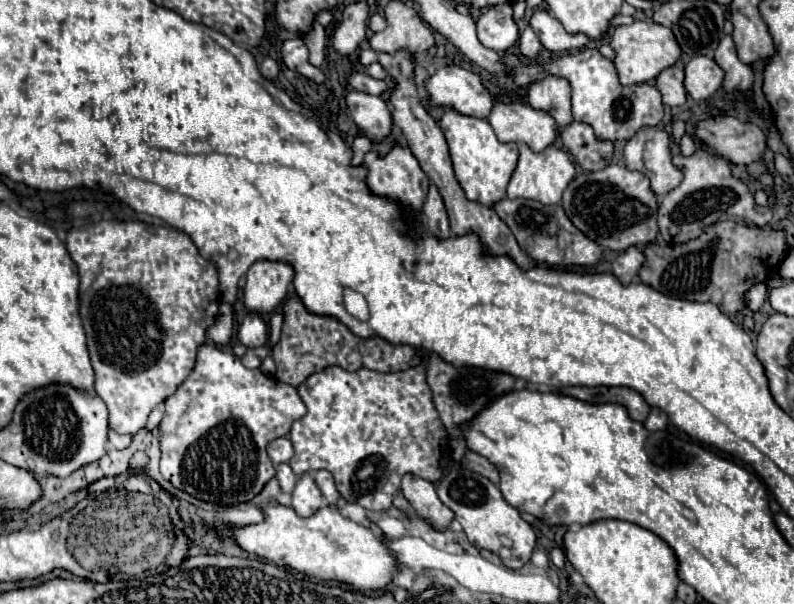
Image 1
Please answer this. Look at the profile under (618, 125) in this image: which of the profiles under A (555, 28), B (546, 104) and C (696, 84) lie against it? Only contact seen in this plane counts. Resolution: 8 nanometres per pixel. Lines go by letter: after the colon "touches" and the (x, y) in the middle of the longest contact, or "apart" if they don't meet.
A: touches (571, 50)
B: touches (570, 89)
C: apart

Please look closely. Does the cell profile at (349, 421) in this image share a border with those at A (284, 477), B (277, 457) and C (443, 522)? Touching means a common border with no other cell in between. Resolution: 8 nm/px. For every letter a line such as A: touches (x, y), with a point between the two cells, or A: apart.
A: touches (292, 470)
B: touches (292, 447)
C: touches (414, 475)

